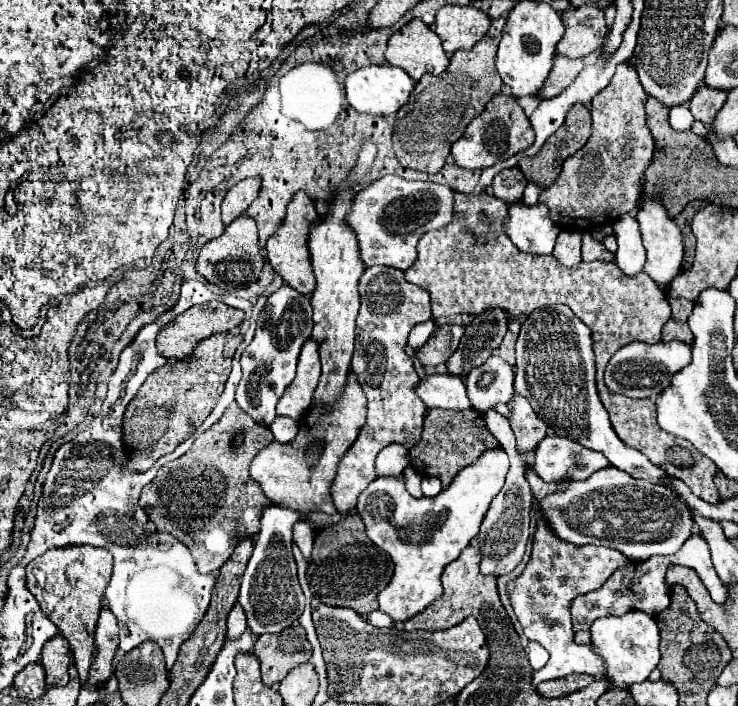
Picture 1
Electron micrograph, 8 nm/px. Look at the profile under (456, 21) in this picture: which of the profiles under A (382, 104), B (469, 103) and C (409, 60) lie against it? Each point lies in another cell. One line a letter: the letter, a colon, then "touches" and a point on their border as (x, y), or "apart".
A: apart
B: touches (469, 48)
C: touches (441, 41)

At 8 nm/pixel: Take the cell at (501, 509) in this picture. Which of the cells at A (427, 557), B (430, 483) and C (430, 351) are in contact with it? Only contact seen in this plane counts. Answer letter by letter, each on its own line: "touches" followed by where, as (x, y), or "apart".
A: touches (488, 509)
B: apart
C: apart

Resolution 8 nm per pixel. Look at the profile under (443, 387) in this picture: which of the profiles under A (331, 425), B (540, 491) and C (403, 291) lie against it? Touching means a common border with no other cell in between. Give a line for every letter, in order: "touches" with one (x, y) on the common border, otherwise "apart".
A: apart
B: apart
C: touches (419, 396)

